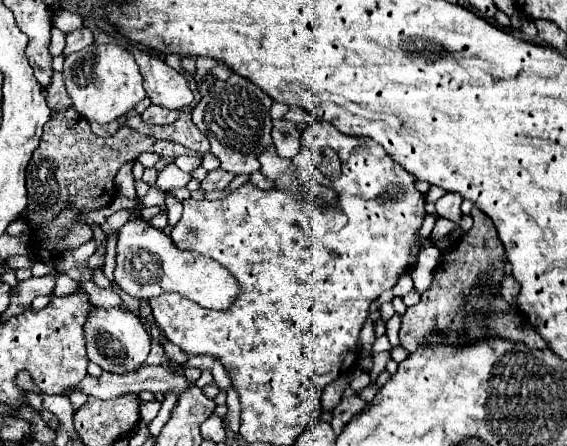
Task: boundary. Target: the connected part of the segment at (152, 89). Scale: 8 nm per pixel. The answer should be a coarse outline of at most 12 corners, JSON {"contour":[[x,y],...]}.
{"contour":[[133,52],[151,104],[193,102],[187,80],[159,56]]}

